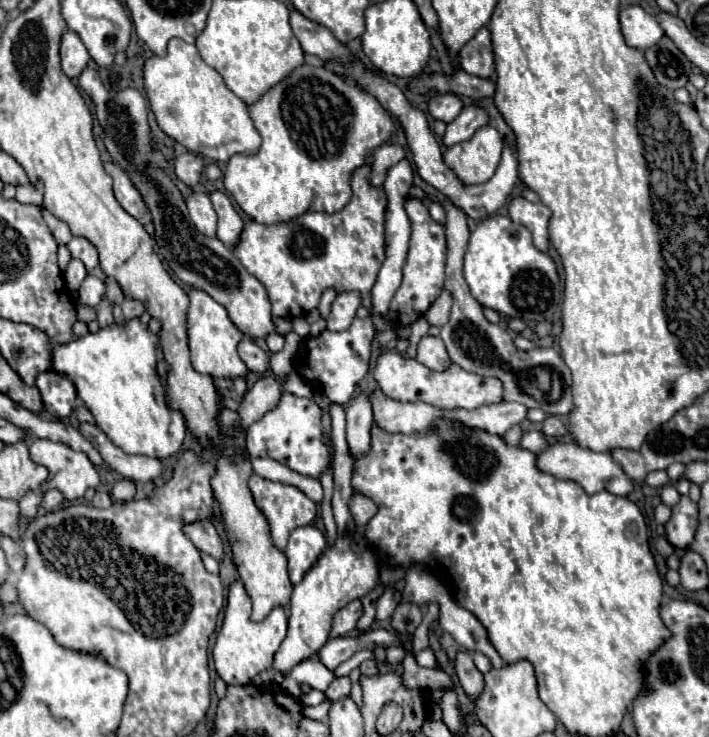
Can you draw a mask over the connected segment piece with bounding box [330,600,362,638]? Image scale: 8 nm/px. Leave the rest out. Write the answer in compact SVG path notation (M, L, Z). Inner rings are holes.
M360 600L356 602L350 602L348 606L344 606L336 616L334 616L334 622L332 622L332 630L330 630L330 636L344 636L346 632L354 630L356 628L356 620L360 618L362 614L362 604Z

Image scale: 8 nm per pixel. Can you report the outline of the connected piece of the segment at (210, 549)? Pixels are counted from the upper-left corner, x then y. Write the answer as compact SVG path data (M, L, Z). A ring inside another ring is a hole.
M196 520L190 524L184 524L184 534L192 540L192 544L198 550L214 556L216 560L220 560L224 556L222 538L210 520Z

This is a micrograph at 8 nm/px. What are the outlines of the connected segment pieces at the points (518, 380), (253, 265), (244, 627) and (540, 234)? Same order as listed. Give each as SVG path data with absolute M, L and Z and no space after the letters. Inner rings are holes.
M444 198L442 208L446 212L446 282L444 288L452 294L452 314L450 320L442 326L440 338L446 344L450 360L458 364L466 372L474 372L488 378L498 378L504 388L504 400L520 402L526 408L540 408L550 416L566 416L572 410L572 394L570 394L570 370L554 348L536 348L536 350L518 350L512 342L512 336L500 324L492 324L484 316L484 308L472 298L468 284L462 276L462 260L468 246L470 230L468 216L462 208L458 208L450 198Z
M368 164L354 170L352 200L336 214L308 212L288 224L264 226L250 222L244 226L240 242L232 252L264 284L274 316L290 320L304 316L318 306L328 288L334 288L336 294L360 292L362 306L372 314L370 290L386 260L384 218L388 196L382 186L372 186L370 176L372 168Z
M234 582L228 592L228 606L224 612L224 624L222 624L222 630L216 638L214 650L212 650L216 672L226 684L244 686L244 684L252 682L258 674L272 668L274 654L278 652L280 644L286 638L288 618L286 618L284 608L274 608L260 624L250 620L250 612L252 612L250 596L246 594L242 582Z
M512 198L508 204L508 212L510 218L516 224L526 226L532 236L534 236L534 246L542 252L548 252L550 244L548 244L548 224L550 224L550 208L544 206L542 202L528 202L524 198Z

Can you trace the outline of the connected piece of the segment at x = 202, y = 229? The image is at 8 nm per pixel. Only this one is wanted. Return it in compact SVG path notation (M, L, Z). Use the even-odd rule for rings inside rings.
M192 192L186 196L186 204L196 230L208 238L216 238L216 212L210 204L208 194Z

